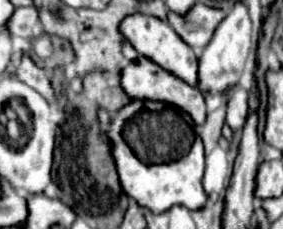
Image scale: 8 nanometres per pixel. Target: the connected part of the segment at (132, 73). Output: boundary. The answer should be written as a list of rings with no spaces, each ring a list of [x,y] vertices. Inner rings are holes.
[[[139,56],[129,66],[123,68],[123,72],[121,72],[121,86],[129,94],[129,98],[133,98],[133,100],[167,102],[167,104],[173,104],[173,106],[185,110],[193,118],[193,122],[197,126],[201,126],[205,122],[205,98],[203,98],[203,92],[199,88],[195,88],[195,86],[189,86],[181,78],[169,74],[167,70],[163,70],[161,66],[157,66],[155,62],[151,62],[145,56]]]

